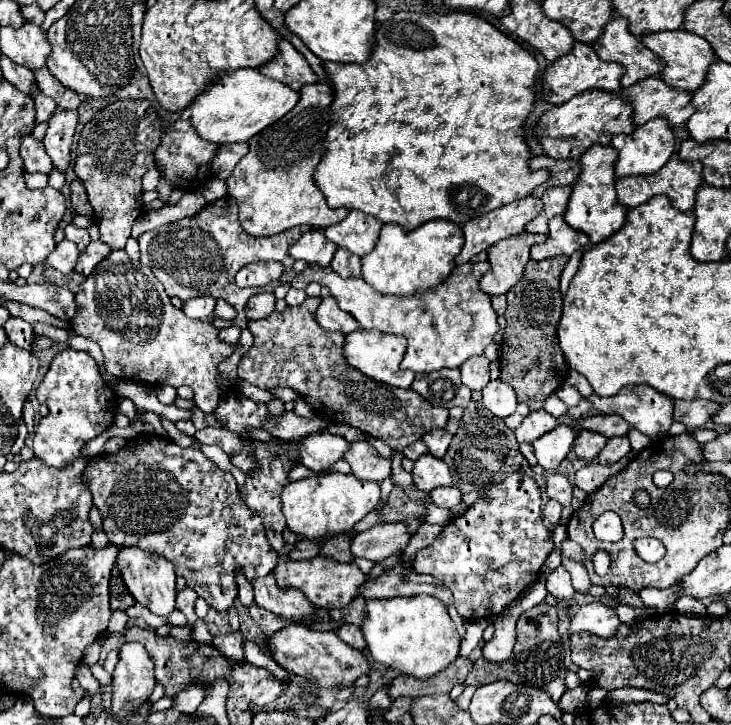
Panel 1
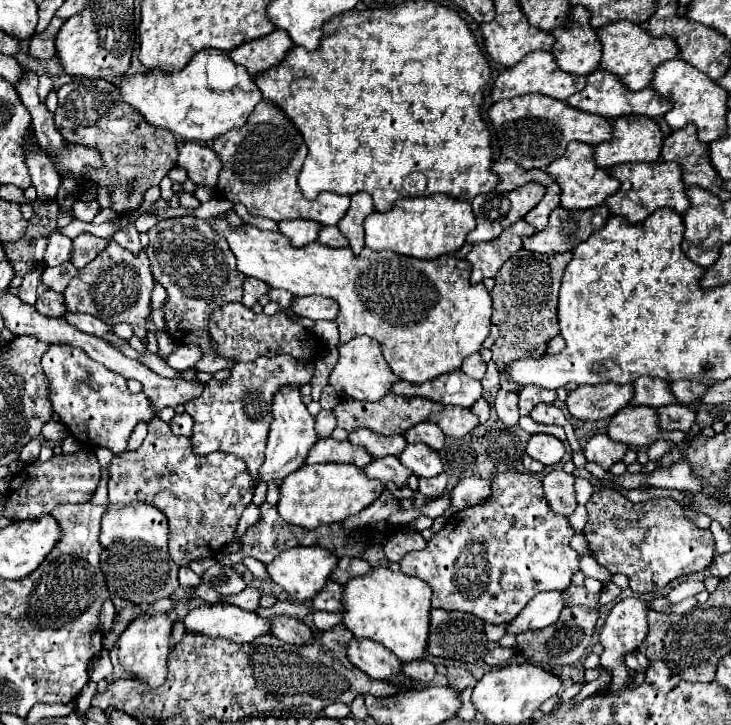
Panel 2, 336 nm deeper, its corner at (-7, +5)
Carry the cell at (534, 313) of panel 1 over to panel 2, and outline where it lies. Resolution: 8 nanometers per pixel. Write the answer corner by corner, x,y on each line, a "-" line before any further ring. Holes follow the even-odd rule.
523,249
523,251
517,251
495,277
495,289
491,291
491,299
493,299
491,321
499,327
501,333
493,343
491,351
493,351
493,361
497,363
497,369
499,369
501,389
519,393
521,387
515,381
511,381
511,377
507,377
505,373
507,365
525,357
533,357
533,359
543,357
549,339
559,333
557,299
559,299
561,277
571,257
573,257
571,251
541,255
541,253
531,253

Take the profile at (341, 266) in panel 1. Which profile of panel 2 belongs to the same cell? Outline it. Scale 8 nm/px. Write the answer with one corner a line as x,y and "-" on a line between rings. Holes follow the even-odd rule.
323,227
319,231
317,241
323,243
323,245
329,245
329,247
349,247
345,235
337,227

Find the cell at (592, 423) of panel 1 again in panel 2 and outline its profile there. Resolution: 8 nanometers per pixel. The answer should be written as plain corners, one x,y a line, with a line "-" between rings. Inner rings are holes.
665,405
657,409
659,415
659,427
661,431
683,431
687,433
695,421
695,411
685,405

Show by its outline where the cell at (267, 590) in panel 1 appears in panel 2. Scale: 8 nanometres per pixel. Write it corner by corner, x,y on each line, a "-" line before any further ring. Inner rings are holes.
351,639
347,645
347,657
349,661
375,679
387,679
393,681
395,675
401,673
401,661
395,659
383,645
371,641
371,639

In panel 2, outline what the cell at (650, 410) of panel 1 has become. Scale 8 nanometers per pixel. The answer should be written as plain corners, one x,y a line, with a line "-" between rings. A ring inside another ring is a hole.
579,385
567,395
567,409
581,421
597,421
615,415
619,409
629,405
635,389
633,385

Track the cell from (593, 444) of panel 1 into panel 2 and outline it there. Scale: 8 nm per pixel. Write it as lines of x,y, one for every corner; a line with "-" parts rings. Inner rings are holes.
627,405
611,417
607,435
611,441
635,445
635,447
651,445
657,439
671,439
671,441
685,439
685,433
681,431
659,431
655,409
635,407
635,405

